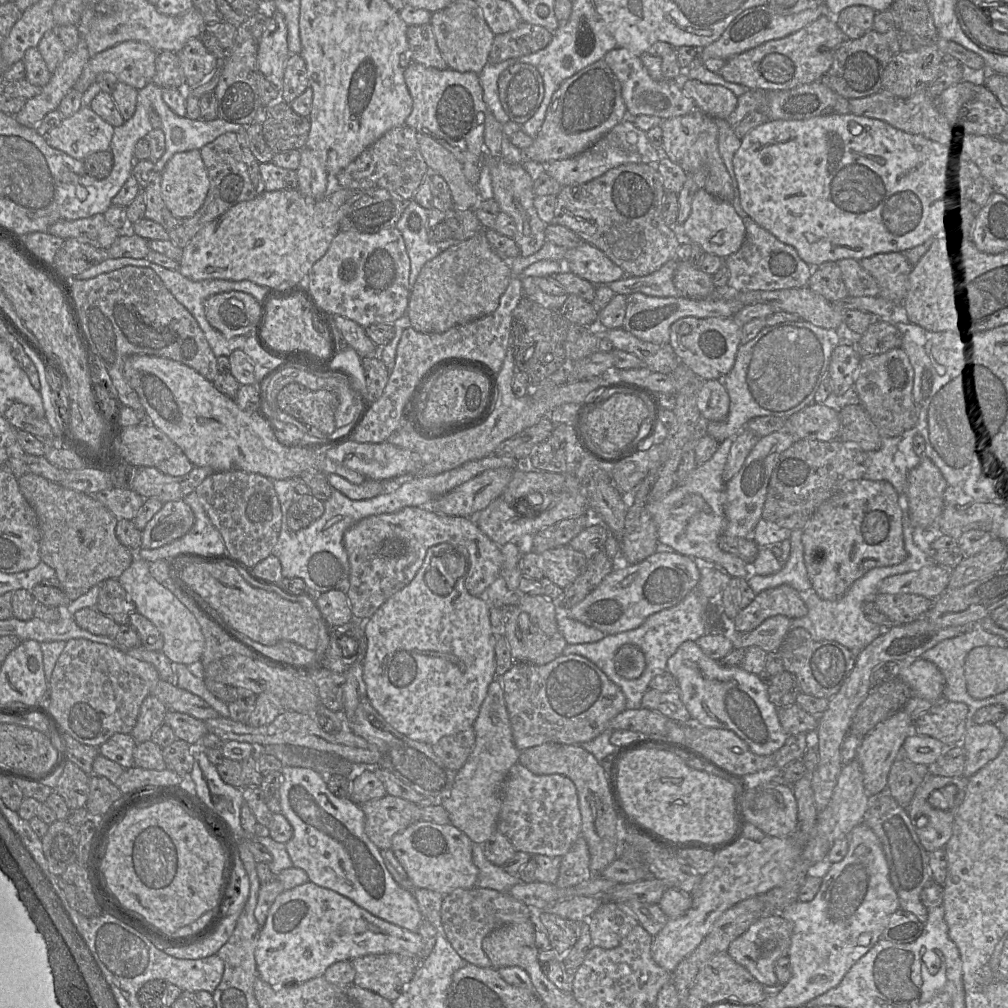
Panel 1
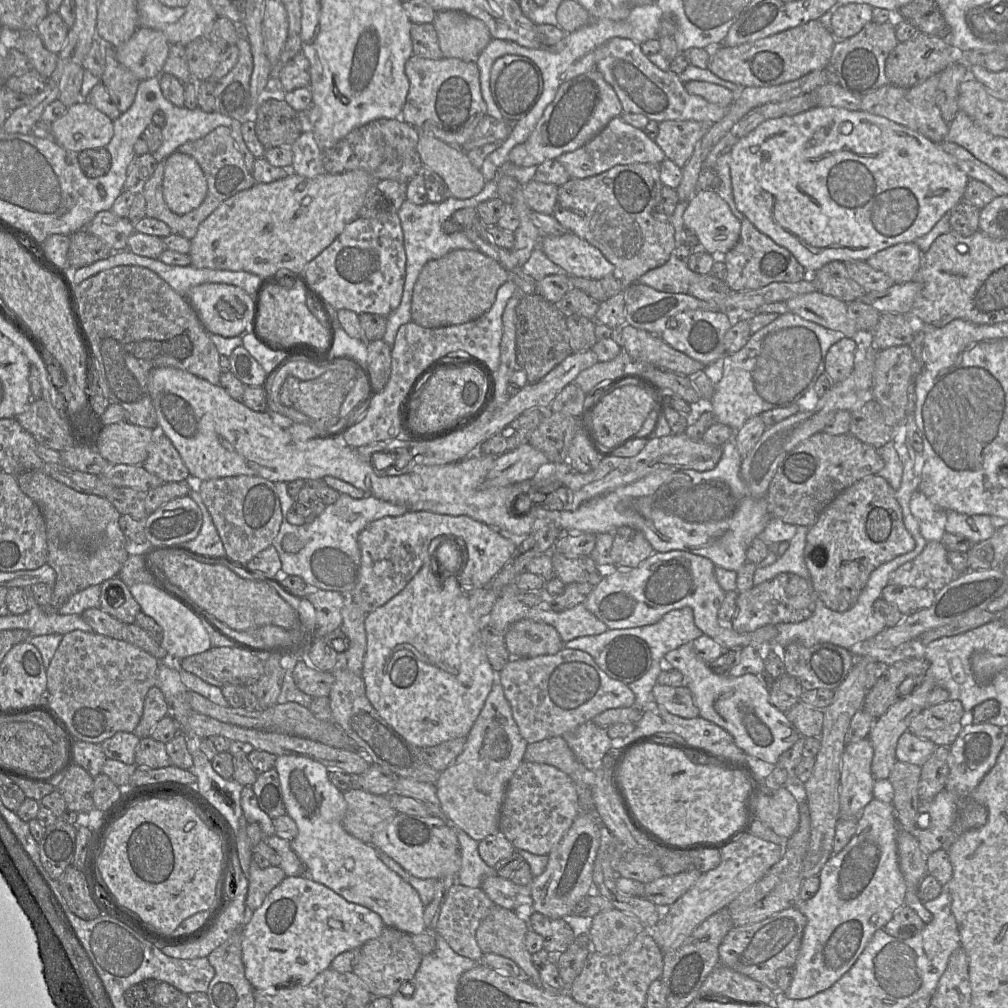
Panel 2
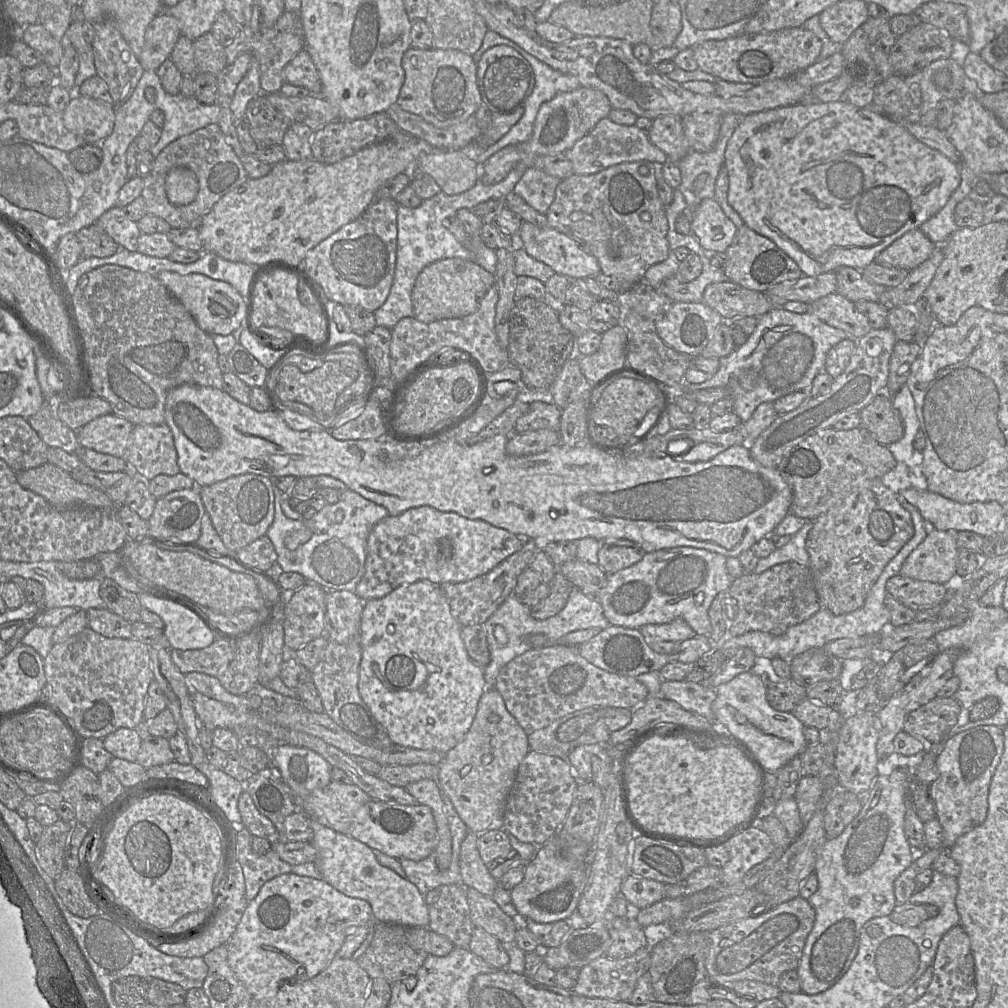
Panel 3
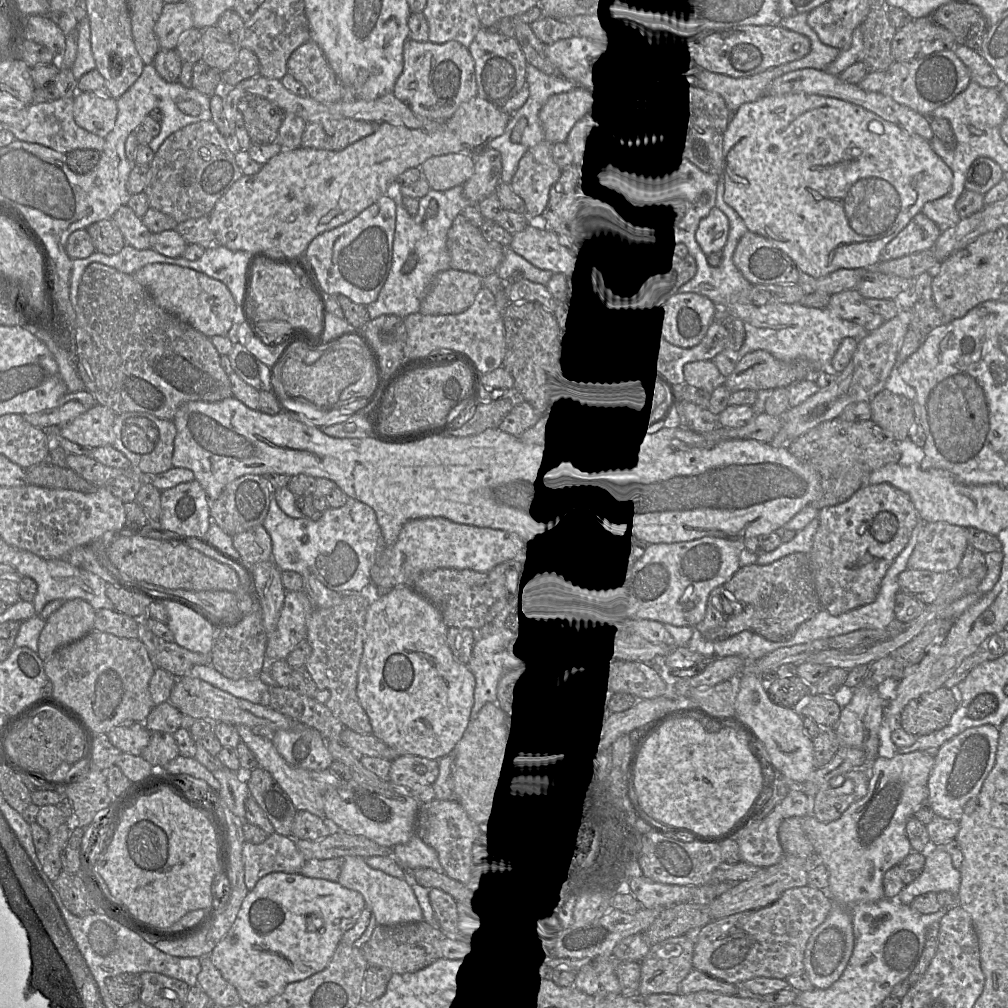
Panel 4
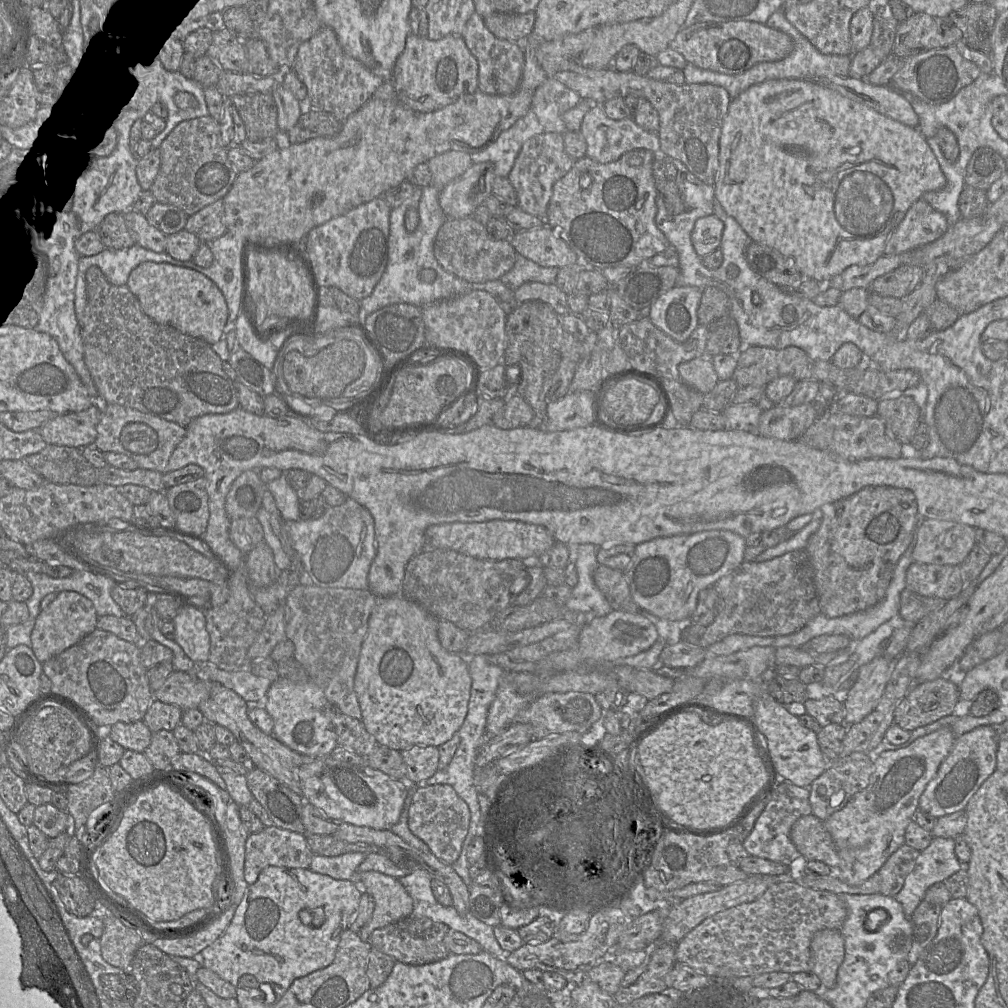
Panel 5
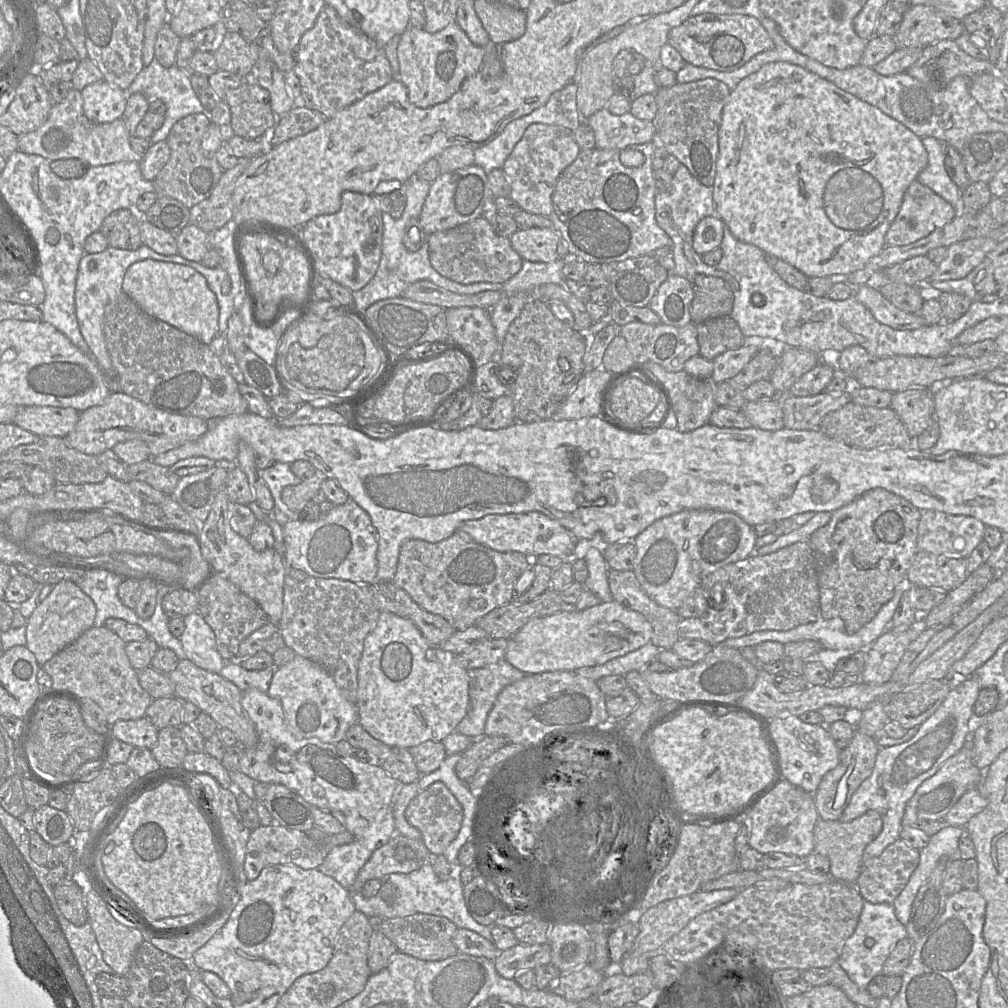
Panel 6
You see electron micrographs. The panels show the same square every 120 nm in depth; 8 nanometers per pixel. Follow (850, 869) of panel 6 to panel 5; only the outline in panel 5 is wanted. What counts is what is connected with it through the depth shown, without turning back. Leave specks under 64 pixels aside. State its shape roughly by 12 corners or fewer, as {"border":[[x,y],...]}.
{"border":[[800,817],[790,838],[805,860],[838,865],[824,821]]}

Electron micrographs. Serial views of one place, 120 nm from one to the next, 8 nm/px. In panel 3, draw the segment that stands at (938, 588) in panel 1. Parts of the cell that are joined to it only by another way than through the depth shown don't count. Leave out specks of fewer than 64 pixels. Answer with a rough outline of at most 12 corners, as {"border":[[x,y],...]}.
{"border":[[934,529],[902,564],[900,575],[950,585],[956,532]]}

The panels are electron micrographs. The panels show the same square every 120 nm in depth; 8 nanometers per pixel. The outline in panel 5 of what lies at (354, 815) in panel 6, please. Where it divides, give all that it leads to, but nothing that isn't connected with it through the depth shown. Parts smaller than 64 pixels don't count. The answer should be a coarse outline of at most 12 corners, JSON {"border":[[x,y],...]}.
{"border":[[367,854],[314,855],[309,869],[353,881]]}

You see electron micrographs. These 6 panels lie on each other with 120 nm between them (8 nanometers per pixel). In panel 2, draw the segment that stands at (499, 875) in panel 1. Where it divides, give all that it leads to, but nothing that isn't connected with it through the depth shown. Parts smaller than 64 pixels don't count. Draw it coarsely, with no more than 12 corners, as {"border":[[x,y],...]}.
{"border":[[455,828],[461,853],[456,883],[480,888],[497,876],[479,854],[479,842]]}

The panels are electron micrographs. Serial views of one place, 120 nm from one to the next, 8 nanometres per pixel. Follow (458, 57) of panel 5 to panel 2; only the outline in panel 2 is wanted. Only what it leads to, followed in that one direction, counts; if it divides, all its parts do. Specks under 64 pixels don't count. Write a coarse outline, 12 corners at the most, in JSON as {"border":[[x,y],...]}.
{"border":[[413,54],[402,120],[461,149],[487,115],[477,63]]}

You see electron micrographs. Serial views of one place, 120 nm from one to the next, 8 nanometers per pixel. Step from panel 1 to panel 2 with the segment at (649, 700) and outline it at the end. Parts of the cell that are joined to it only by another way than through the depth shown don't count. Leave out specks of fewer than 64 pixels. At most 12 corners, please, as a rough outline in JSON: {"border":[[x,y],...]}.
{"border":[[656,683],[654,703],[685,719],[699,716],[687,686]]}

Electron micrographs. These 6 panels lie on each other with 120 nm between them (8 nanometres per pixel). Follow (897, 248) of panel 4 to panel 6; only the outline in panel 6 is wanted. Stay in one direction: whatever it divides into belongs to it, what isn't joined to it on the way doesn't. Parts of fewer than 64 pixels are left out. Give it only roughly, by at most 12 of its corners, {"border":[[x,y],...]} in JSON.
{"border":[[916,179],[886,233],[887,246],[912,244],[956,216]]}

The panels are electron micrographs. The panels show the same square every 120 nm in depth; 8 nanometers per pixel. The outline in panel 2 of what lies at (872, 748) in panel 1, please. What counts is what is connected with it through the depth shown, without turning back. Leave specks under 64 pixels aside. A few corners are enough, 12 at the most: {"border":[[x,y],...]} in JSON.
{"border":[[926,676],[875,720],[868,735],[875,781],[889,778],[898,739],[927,707]]}

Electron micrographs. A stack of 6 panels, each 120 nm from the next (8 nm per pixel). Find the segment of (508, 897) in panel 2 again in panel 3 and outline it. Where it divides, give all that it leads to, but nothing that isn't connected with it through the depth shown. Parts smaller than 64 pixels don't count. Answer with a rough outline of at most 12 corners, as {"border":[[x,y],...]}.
{"border":[[478,834],[461,844],[462,884],[487,897],[499,886],[480,857]]}

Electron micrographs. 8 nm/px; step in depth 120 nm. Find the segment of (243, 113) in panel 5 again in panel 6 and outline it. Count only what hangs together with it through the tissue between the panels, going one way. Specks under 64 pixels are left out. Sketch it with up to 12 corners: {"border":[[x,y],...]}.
{"border":[[254,79],[228,90],[235,135],[262,138],[277,123]]}

